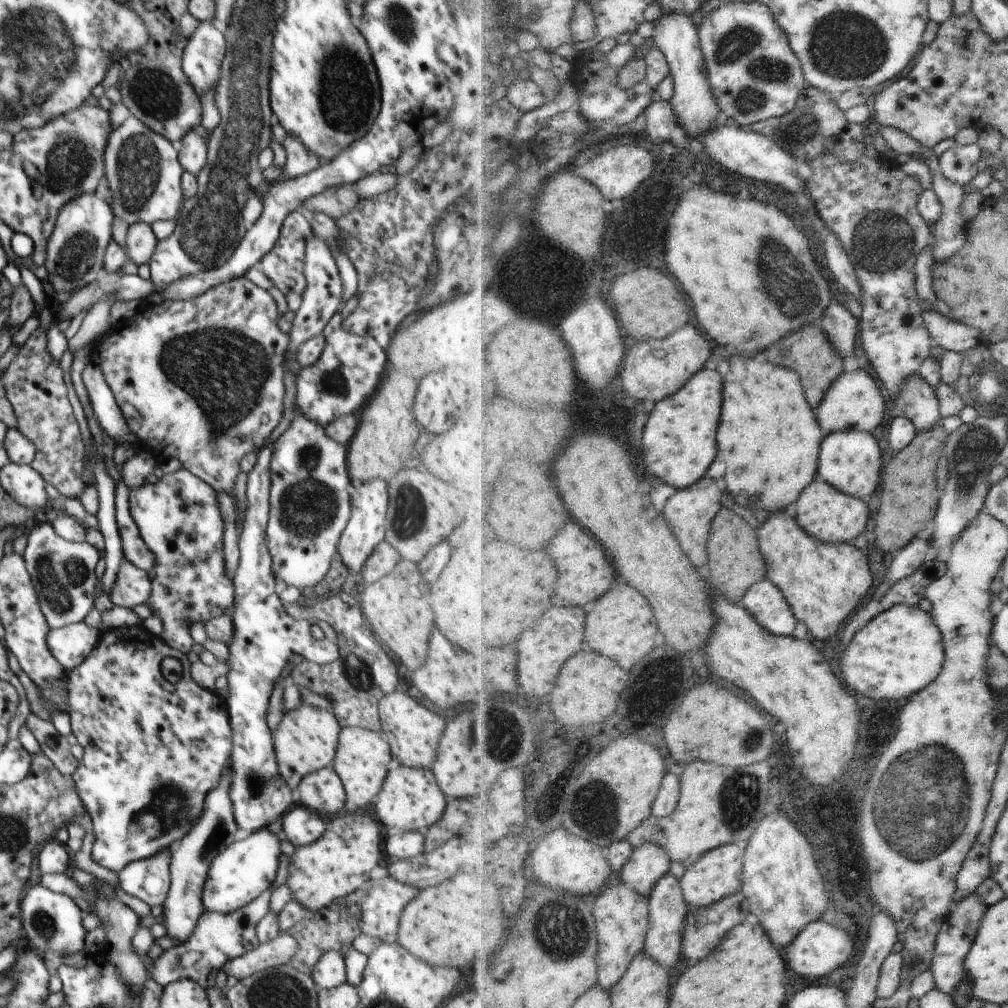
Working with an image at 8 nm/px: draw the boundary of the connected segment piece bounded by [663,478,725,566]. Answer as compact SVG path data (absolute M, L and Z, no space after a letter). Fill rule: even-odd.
M703 478L684 490L679 490L677 493L670 497L663 513L668 517L672 530L676 532L676 536L680 538L680 542L684 544L684 550L688 552L688 556L692 556L692 562L696 566L708 566L709 564L709 543L712 536L713 524L715 523L716 516L722 512L725 507L722 504L724 492L718 484L718 480L714 478Z

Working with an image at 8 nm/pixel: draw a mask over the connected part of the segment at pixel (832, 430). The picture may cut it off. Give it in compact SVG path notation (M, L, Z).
M864 368L843 372L843 375L834 382L834 386L828 391L822 406L817 410L820 424L828 436L851 430L872 432L884 420L884 400L886 398L882 396L882 388L870 372L866 372Z

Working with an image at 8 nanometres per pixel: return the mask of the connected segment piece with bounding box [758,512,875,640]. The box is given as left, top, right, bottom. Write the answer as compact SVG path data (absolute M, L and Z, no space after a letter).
M776 512L768 522L759 529L761 549L767 560L770 580L784 592L796 618L807 624L812 636L818 640L832 638L840 626L852 617L856 608L864 602L864 598L871 597L875 591L874 574L870 570L870 558L867 550L861 550L848 543L828 544L820 538L810 536L796 520L797 516L788 516L786 512Z

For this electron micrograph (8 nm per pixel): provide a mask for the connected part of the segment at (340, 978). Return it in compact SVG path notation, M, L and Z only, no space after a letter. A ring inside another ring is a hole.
M333 950L326 951L313 966L310 975L317 991L338 988L346 983L346 964L342 953Z

